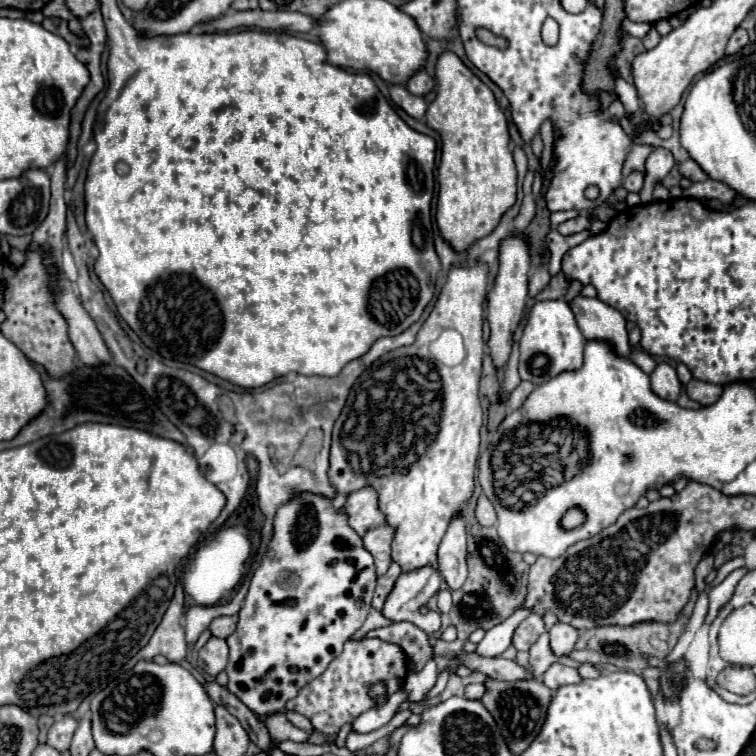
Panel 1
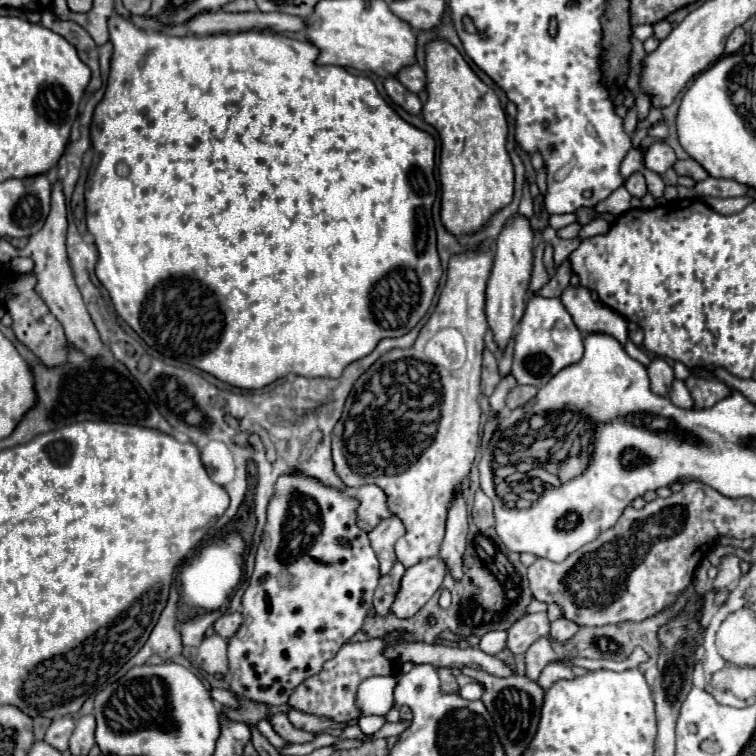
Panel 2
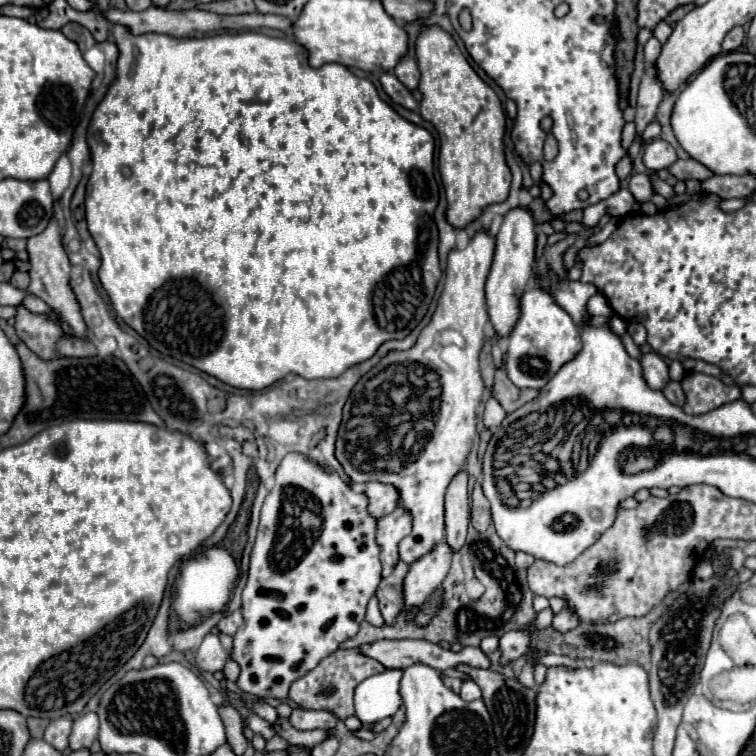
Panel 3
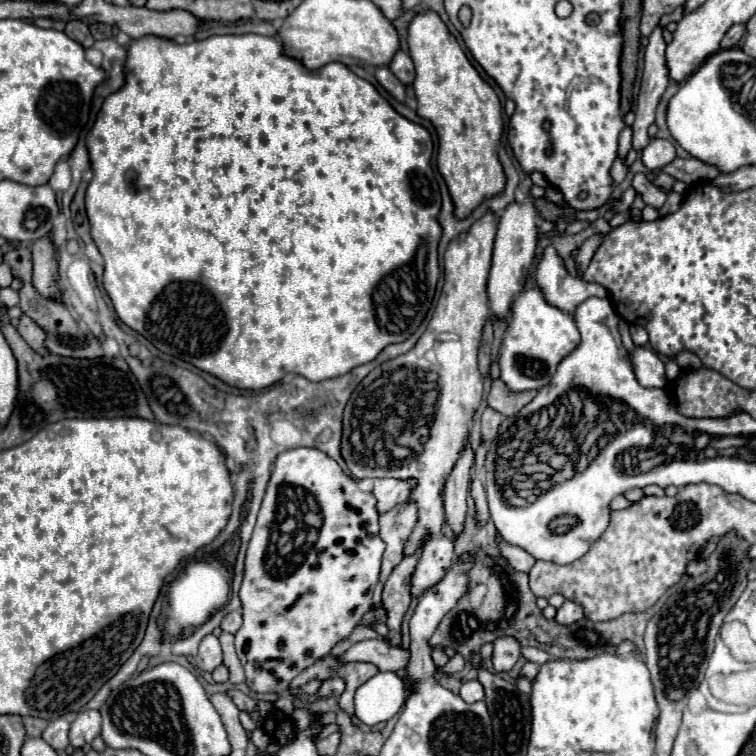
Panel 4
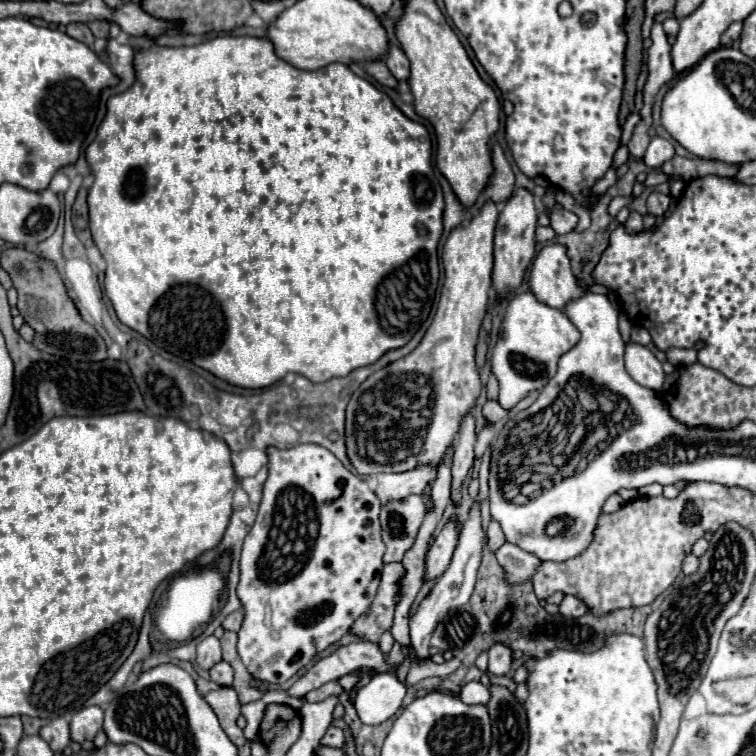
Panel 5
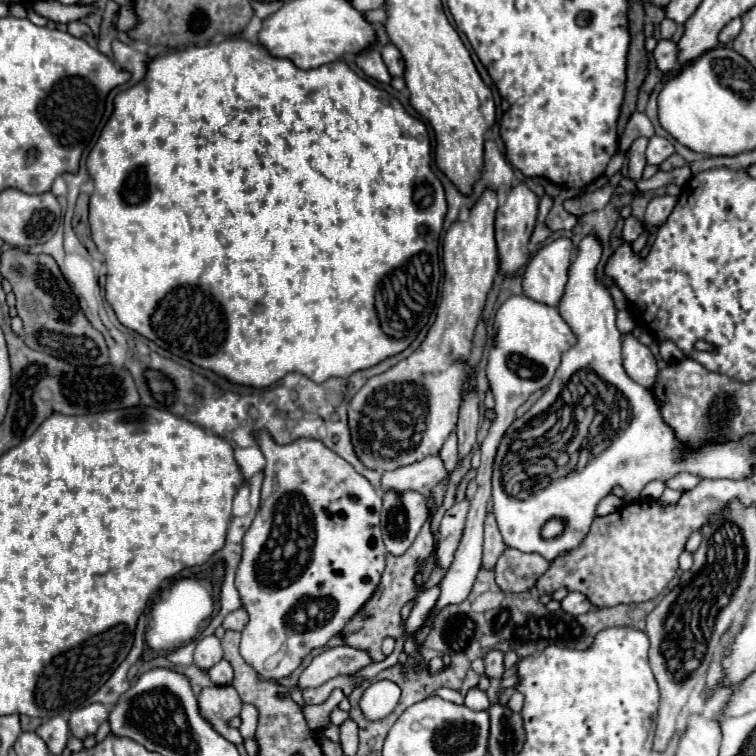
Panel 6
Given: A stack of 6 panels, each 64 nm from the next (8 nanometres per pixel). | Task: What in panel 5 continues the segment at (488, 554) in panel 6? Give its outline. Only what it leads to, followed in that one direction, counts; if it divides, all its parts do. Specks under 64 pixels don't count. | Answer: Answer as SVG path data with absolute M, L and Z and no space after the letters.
M490 522L490 528L488 528L488 546L490 550L498 550L500 544L504 544L504 534L502 534L502 528L496 524L496 522Z

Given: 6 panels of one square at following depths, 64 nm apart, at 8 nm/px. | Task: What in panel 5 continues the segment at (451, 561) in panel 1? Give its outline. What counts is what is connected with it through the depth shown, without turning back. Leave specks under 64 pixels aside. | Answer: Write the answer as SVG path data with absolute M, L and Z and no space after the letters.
M466 416L462 420L462 428L460 428L460 436L456 440L456 450L454 450L454 458L452 458L452 488L450 488L450 500L460 506L460 498L462 498L462 488L464 488L464 480L468 476L468 470L474 464L474 442L476 442L476 434L474 434L474 418Z

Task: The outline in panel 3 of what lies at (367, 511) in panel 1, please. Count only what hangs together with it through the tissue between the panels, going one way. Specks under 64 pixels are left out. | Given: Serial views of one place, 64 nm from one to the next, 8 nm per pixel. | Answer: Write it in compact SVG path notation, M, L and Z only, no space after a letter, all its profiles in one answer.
M368 482L364 494L368 496L368 514L372 518L382 518L386 514L392 514L394 508L398 506L396 500L396 488L388 486L388 484L380 484L380 482Z

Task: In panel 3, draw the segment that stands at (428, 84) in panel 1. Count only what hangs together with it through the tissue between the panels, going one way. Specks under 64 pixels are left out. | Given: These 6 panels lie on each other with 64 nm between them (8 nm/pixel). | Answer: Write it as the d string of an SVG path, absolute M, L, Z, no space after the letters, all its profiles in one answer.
M410 56L402 58L400 64L394 68L394 76L408 88L408 90L416 90L418 82L420 82L420 70L416 60L412 60Z

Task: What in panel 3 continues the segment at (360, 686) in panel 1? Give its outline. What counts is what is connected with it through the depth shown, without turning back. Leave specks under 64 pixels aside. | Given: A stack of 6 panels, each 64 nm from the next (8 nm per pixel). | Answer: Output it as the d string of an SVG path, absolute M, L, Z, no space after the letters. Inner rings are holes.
M348 648L348 650L336 650L332 656L324 658L312 672L308 672L304 678L296 680L290 688L290 702L298 704L306 710L326 710L334 714L340 720L346 720L348 716L354 716L354 688L360 684L360 680L366 680L368 676L380 674L386 668L360 652L360 648ZM330 690L330 692L326 692Z

